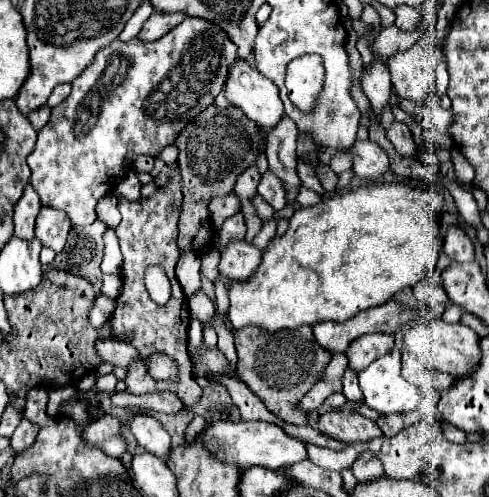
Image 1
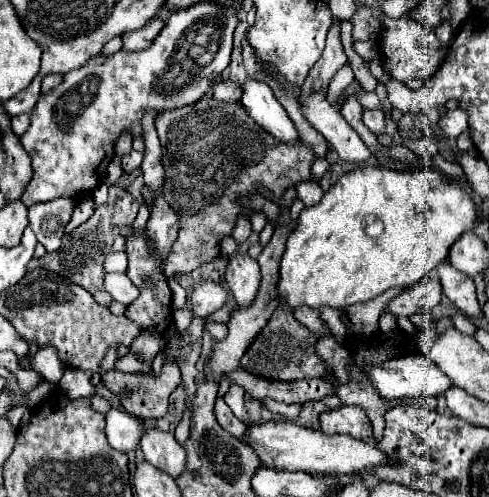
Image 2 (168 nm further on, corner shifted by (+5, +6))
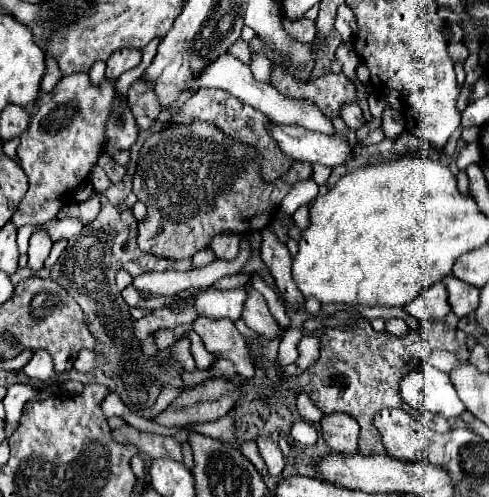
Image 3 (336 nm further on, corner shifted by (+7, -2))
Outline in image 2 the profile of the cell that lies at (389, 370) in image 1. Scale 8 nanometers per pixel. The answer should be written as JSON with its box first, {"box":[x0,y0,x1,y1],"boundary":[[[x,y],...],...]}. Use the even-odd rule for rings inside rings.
{"box":[369,354,451,400],"boundary":[[[407,354],[401,358],[387,360],[383,366],[375,366],[369,370],[369,378],[379,394],[387,400],[391,398],[423,398],[423,396],[441,396],[447,388],[451,388],[451,380],[437,368],[435,362],[427,354]]]}

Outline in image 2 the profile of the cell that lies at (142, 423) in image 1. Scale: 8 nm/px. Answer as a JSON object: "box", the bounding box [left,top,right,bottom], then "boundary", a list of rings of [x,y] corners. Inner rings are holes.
{"box":[141,430,185,478],"boundary":[[[149,430],[141,438],[141,450],[145,460],[169,474],[171,478],[179,478],[185,470],[185,448],[175,440],[171,432]]]}

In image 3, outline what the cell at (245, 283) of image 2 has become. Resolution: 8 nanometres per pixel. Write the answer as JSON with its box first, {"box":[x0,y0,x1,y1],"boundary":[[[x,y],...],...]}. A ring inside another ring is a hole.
{"box":[241,284,279,338],"boundary":[[[245,284],[243,288],[247,292],[247,298],[245,298],[245,304],[243,304],[243,316],[241,316],[241,320],[251,330],[255,330],[257,334],[263,334],[265,338],[275,338],[279,334],[279,326],[273,320],[263,294],[257,292],[251,284]]]}

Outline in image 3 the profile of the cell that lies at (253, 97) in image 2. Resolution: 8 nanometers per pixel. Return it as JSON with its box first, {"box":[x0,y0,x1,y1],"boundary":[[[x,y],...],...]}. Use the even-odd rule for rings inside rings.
{"box":[269,122,351,168],"boundary":[[[269,122],[269,134],[285,156],[309,164],[325,164],[329,168],[351,158],[351,146],[343,136],[325,136],[299,126],[281,126]]]}

